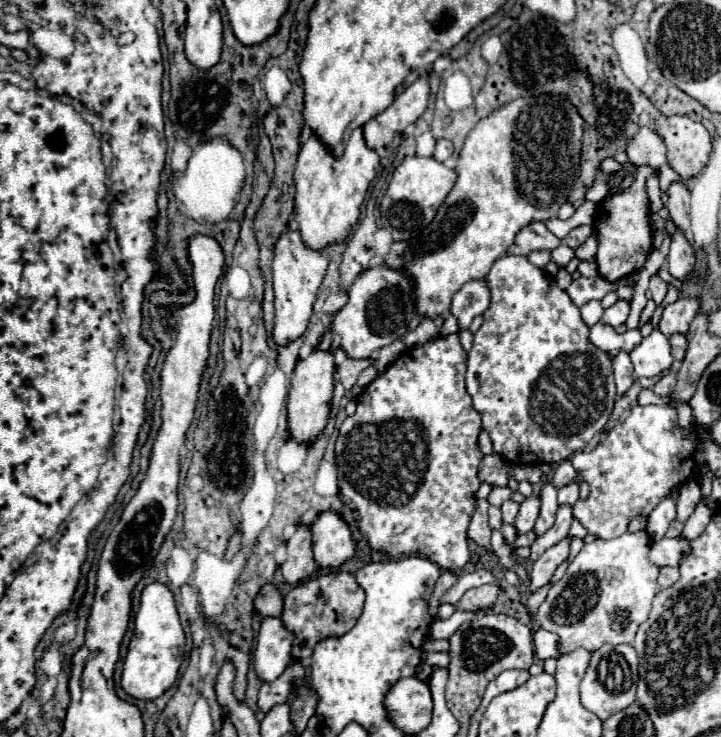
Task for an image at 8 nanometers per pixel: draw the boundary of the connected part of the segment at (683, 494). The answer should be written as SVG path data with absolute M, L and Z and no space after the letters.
M688 481L688 483L684 483L682 487L680 487L680 499L678 499L678 515L676 515L676 519L678 521L686 521L692 513L694 513L694 509L696 509L696 505L698 505L698 501L700 501L700 485L696 483L696 481Z

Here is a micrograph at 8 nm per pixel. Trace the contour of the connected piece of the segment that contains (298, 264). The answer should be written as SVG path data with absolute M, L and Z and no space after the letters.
M286 227L274 245L274 307L276 307L276 319L274 319L274 343L286 345L288 341L300 337L306 327L308 319L312 315L312 305L316 301L318 287L324 279L324 273L328 269L328 255L324 249L312 249L308 247L300 231L296 227Z

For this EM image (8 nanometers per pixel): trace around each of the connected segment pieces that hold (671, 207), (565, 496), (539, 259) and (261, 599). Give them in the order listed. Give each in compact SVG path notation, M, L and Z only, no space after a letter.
M682 181L672 183L668 187L666 195L668 195L666 207L670 211L672 221L684 233L684 237L692 243L694 241L694 235L692 235L692 229L690 229L690 193L688 193L686 185Z
M578 473L578 477L572 481L572 483L568 483L566 487L562 487L562 489L558 489L558 503L568 503L568 505L574 505L576 501L578 501L578 493L580 493L580 483L584 481L584 477Z
M542 249L542 251L532 251L532 253L528 255L528 261L530 261L530 263L534 263L536 267L544 269L544 267L552 261L552 253L550 253L550 251L546 251L546 249Z
M268 583L260 589L258 597L254 599L254 607L262 617L280 617L284 607L284 597L272 583Z

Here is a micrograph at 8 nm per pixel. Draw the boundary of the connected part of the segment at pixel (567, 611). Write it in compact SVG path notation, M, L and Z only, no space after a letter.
M646 531L624 533L608 541L596 539L584 545L536 613L542 629L560 635L562 653L578 647L596 651L606 643L622 645L634 641L638 627L648 619L654 595L660 591L656 581L660 569L648 559L648 553L650 537Z

